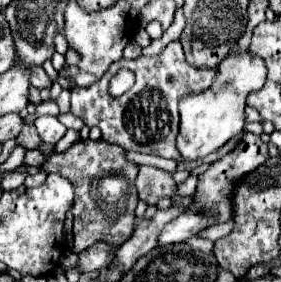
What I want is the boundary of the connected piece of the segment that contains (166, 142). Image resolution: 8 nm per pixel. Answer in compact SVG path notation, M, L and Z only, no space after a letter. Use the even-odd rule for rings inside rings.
M173 41L163 49L163 53L159 53L155 57L141 55L139 59L133 59L133 61L119 59L91 87L73 89L71 91L71 113L75 117L83 119L83 123L87 127L93 127L93 125L99 127L105 141L117 143L119 147L123 147L127 151L139 151L139 153L149 153L149 155L159 155L165 159L181 161L181 155L175 147L175 137L179 133L177 103L181 101L181 97L189 95L191 91L203 91L205 87L209 87L213 75L215 75L215 69L189 65L185 61L181 43ZM121 67L131 69L135 73L137 81L121 97L111 97L109 79Z

